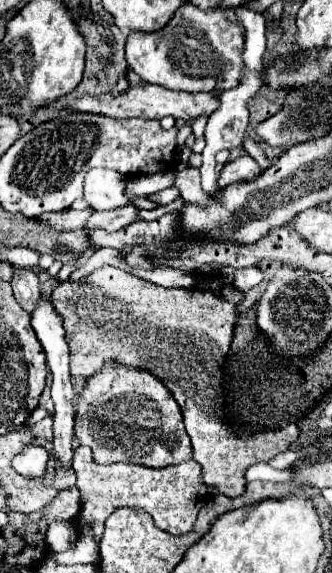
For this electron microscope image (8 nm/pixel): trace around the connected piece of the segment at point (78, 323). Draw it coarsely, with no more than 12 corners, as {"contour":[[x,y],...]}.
{"contour":[[113,266],[59,282],[71,376],[119,360],[181,406],[203,482],[245,470],[295,423],[227,418],[237,306]]}

